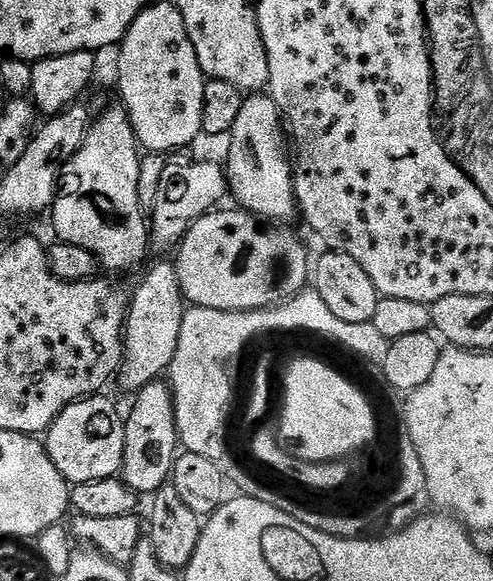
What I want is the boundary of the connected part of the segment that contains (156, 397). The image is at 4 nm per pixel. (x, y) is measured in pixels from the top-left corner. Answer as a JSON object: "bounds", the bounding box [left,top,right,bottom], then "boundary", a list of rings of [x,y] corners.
{"bounds":[119,381,179,497],"boundary":[[[154,381],[132,396],[133,408],[125,420],[125,444],[123,465],[119,475],[125,484],[136,491],[138,496],[152,497],[159,488],[170,482],[173,474],[173,460],[179,454],[175,405],[168,382]]]}

